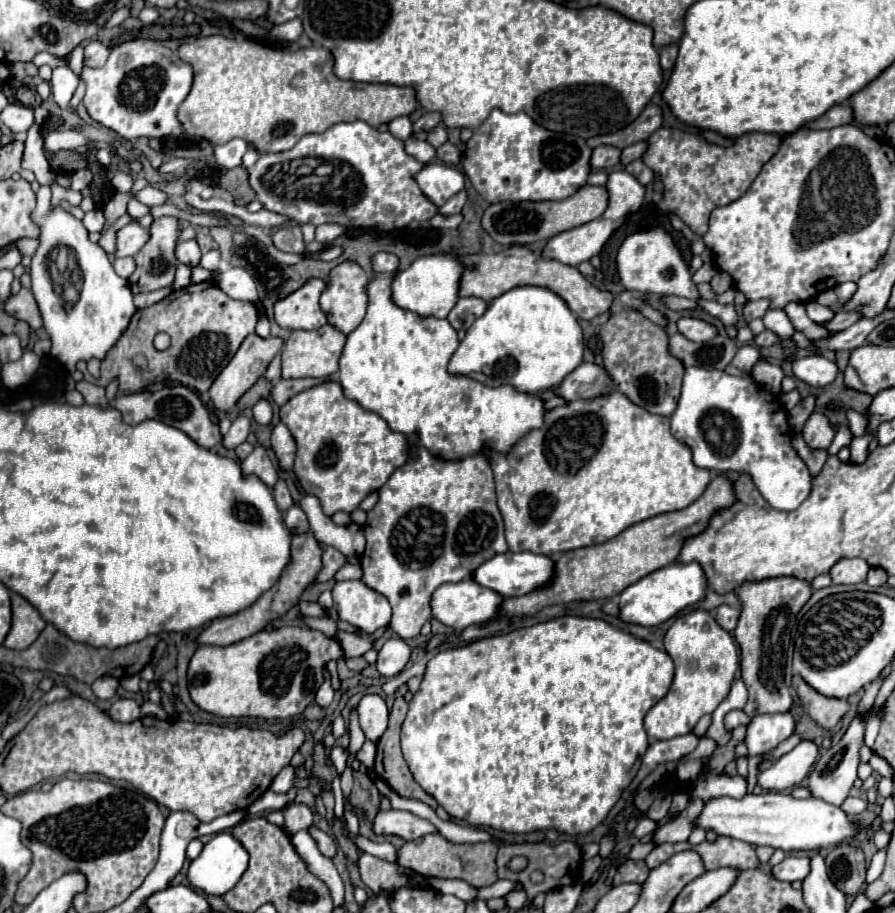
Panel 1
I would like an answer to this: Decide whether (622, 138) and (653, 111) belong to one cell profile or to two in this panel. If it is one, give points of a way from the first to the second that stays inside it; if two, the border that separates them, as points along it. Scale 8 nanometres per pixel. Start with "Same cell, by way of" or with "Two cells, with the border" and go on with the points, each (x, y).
Same cell, by way of (629, 130)

